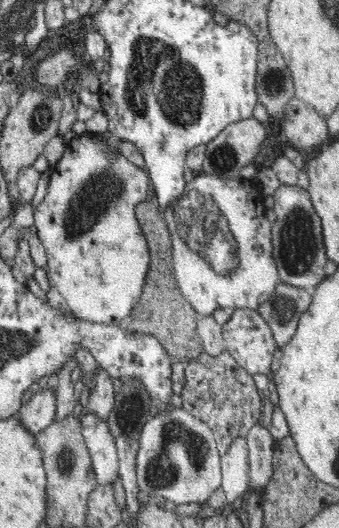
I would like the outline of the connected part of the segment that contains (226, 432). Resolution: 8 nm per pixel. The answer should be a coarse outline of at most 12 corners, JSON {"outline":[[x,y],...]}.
{"outline":[[227,349],[185,368],[184,410],[220,455],[262,422],[262,393]]}

